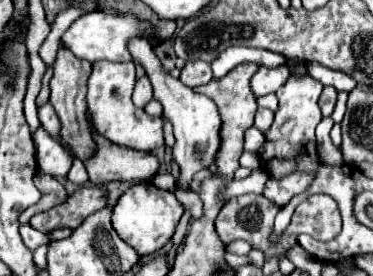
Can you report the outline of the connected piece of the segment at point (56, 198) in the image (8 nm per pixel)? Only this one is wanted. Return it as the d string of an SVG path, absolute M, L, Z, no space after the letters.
M38 172L36 178L34 178L34 184L36 184L36 188L42 192L42 198L40 198L40 202L36 202L34 206L26 208L26 210L20 214L22 224L30 222L30 218L32 218L34 214L44 212L44 210L48 210L48 208L52 208L52 206L58 206L58 204L62 204L62 202L68 198L64 186L62 186L56 178L52 178L52 176L48 176L48 174Z

